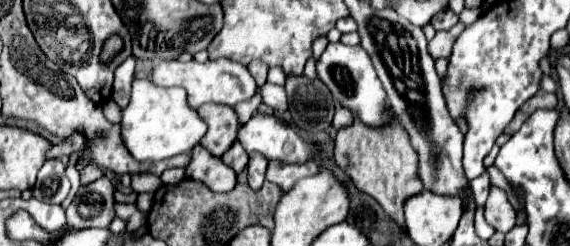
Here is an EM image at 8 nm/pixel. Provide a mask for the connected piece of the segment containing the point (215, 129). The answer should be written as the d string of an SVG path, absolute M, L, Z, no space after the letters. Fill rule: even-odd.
M206 103L198 109L198 115L208 125L208 131L202 137L200 145L208 149L212 155L220 157L236 141L236 133L240 129L234 109L228 105Z

